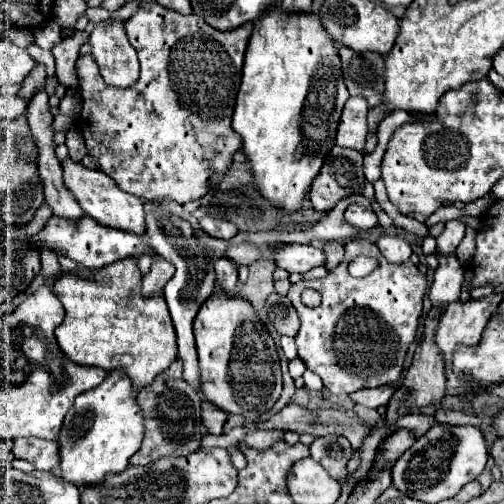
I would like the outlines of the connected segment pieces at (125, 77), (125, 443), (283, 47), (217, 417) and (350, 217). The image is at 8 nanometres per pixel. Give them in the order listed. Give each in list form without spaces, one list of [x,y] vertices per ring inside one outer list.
[[[110,18],[110,22],[98,22],[98,28],[88,36],[92,56],[100,68],[106,84],[128,88],[138,80],[138,58],[132,48],[124,20]]]
[[[122,370],[106,374],[104,382],[78,396],[66,414],[58,434],[60,478],[76,486],[96,486],[110,474],[126,470],[132,454],[142,444],[142,412],[136,406],[136,390]]]
[[[274,6],[254,24],[232,128],[242,136],[260,196],[280,214],[292,216],[302,210],[324,154],[336,144],[338,120],[348,98],[338,52],[318,16],[290,16]]]
[[[202,402],[202,424],[204,424],[208,434],[222,434],[226,418],[228,418],[226,412],[214,408],[212,404]]]
[[[350,204],[346,208],[344,220],[348,224],[352,224],[354,228],[358,228],[358,230],[370,230],[370,228],[374,228],[378,224],[378,218],[376,218],[374,210],[372,208],[362,208],[358,204]]]

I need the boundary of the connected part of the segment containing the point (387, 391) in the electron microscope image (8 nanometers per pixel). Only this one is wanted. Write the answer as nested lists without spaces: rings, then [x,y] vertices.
[[[386,384],[386,386],[378,386],[378,388],[366,388],[366,390],[358,390],[356,394],[352,394],[350,398],[356,404],[368,406],[368,408],[378,408],[382,404],[388,404],[388,400],[394,394],[394,386]]]

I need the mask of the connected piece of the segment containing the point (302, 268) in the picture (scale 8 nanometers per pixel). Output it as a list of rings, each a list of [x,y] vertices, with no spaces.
[[[290,244],[284,248],[276,248],[272,256],[278,262],[278,268],[284,268],[288,272],[300,272],[300,274],[326,264],[326,254],[320,248],[314,248],[310,244],[306,246]]]

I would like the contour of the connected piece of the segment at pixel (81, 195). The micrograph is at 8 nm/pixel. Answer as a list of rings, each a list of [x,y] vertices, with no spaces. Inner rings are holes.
[[[70,158],[64,160],[62,164],[64,168],[64,184],[66,188],[74,194],[76,202],[82,206],[82,210],[94,218],[98,224],[102,226],[110,226],[110,228],[118,228],[118,230],[126,230],[126,232],[134,232],[138,236],[142,236],[146,232],[146,220],[144,220],[144,202],[138,196],[132,196],[128,192],[122,192],[114,180],[110,176],[106,176],[100,170],[90,170],[84,168],[78,162],[72,162]]]

